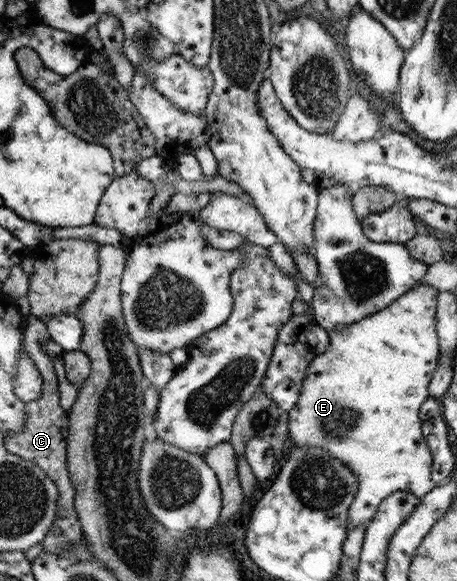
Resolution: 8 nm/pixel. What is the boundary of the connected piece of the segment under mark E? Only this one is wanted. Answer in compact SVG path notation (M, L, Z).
M415 285L408 290L403 296L400 296L395 302L386 306L383 310L365 317L359 322L354 322L346 326L343 330L327 330L330 336L330 343L324 356L315 356L310 360L310 365L304 380L300 399L295 406L288 411L289 416L289 441L287 448L300 447L301 445L313 445L323 447L334 459L339 459L345 463L358 478L359 489L355 495L352 505L347 513L347 532L351 532L355 526L369 526L373 522L373 517L377 514L377 507L393 492L409 491L420 499L429 494L436 484L432 479L433 455L431 449L422 433L422 424L420 419L421 405L429 398L428 386L438 366L440 358L439 337L436 331L437 297L440 292L427 285Z

